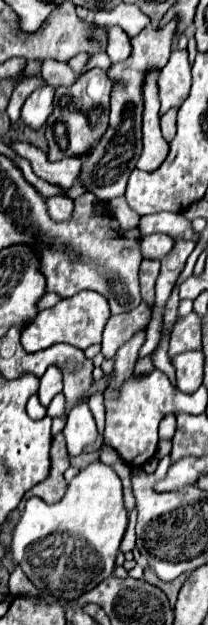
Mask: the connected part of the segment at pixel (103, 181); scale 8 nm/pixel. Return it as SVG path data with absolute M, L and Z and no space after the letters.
M176 20L166 24L164 28L146 26L138 36L132 38L132 54L124 62L112 64L108 70L110 80L118 82L112 90L112 110L110 110L110 128L102 136L102 140L90 150L82 162L80 182L94 192L100 200L112 200L122 196L126 190L126 182L130 172L136 168L136 162L142 152L142 80L144 72L150 68L162 68L168 62L172 34L176 30Z

